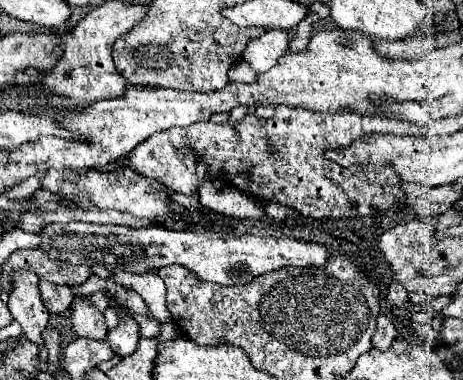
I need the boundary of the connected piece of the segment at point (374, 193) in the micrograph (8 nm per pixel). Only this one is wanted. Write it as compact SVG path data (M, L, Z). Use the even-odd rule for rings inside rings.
M278 105L276 115L268 121L260 121L256 115L246 115L238 131L228 123L214 125L210 121L160 131L142 141L130 153L130 167L140 175L162 181L170 191L194 195L198 191L196 159L204 157L212 177L220 175L224 181L232 181L232 185L236 185L240 191L260 201L276 201L294 207L304 217L312 219L352 219L376 215L378 211L386 209L400 209L406 199L400 189L402 181L392 167L340 167L328 161L324 151L348 147L354 139L368 133L416 135L416 131L426 131L428 135L436 133L434 125L422 129L396 119L364 117L348 111L322 115L306 109ZM268 143L276 145L278 151L274 155L268 151Z

